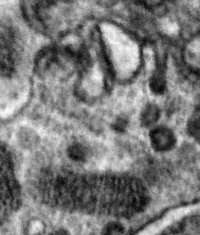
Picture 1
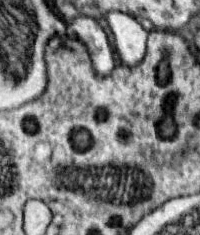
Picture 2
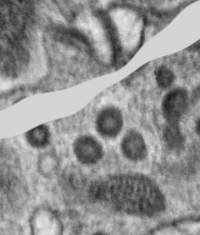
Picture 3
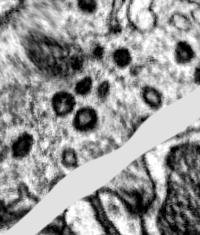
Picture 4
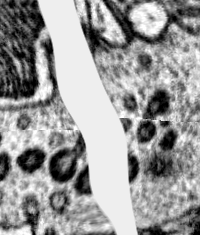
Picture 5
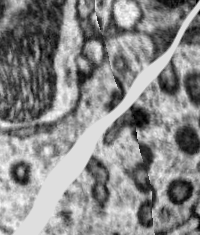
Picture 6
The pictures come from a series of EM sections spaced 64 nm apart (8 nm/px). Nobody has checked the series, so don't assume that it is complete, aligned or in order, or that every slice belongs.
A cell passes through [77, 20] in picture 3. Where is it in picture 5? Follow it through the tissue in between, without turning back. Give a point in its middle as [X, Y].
[104, 24]

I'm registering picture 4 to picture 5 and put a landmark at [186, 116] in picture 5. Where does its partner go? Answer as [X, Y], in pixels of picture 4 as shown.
[24, 115]

